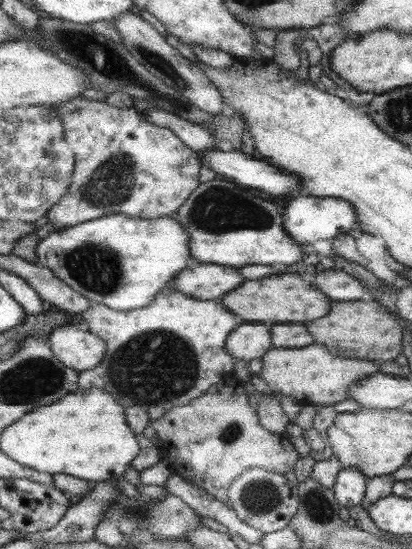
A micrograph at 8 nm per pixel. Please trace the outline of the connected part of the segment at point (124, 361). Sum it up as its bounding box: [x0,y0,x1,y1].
[78,286,241,410]

